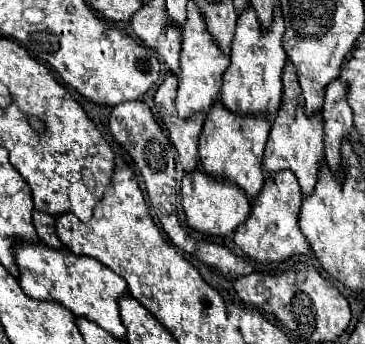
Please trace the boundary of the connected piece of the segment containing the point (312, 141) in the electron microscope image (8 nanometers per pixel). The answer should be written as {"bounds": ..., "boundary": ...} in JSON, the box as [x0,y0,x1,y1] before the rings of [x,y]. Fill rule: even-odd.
{"bounds":[263,62,325,194],"boundary":[[[287,62],[283,68],[283,102],[281,102],[281,108],[279,108],[275,120],[273,120],[271,132],[269,132],[269,140],[267,140],[265,156],[263,156],[263,166],[269,174],[285,170],[285,168],[291,170],[297,176],[303,194],[309,194],[315,188],[323,156],[325,156],[325,152],[323,152],[321,112],[317,112],[313,116],[305,114],[305,102],[303,102],[301,86],[297,82],[297,74],[293,72],[293,64]]]}

